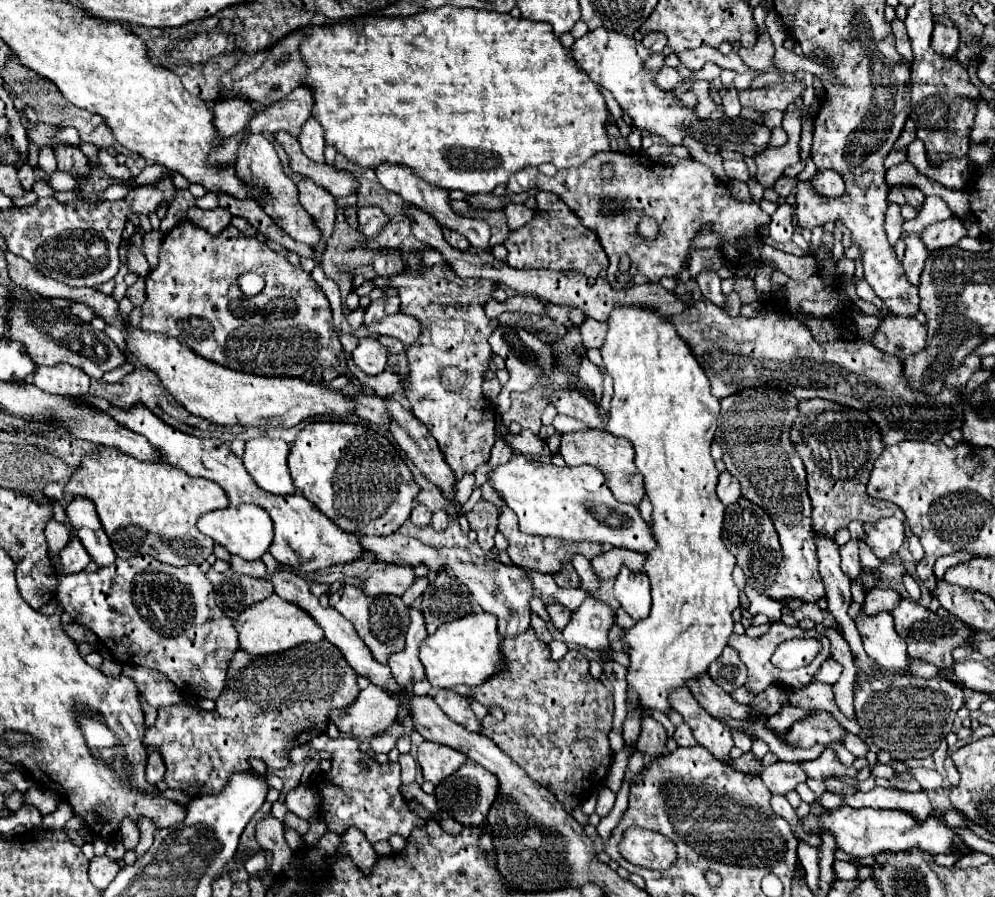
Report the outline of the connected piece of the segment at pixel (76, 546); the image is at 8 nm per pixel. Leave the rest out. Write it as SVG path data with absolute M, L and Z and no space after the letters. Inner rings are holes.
M71 534L67 546L61 550L61 566L63 566L63 574L73 574L73 572L81 572L89 562L89 554L85 552L85 548L79 544L79 538L75 534Z

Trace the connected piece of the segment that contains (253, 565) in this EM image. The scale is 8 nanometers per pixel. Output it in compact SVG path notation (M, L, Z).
M231 556L231 570L247 574L247 576L267 578L267 568L263 560L241 560L239 556Z

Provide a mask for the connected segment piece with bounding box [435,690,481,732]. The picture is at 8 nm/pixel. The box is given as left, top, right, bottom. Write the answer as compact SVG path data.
M437 690L435 694L435 702L439 704L441 710L445 710L445 714L455 720L457 724L463 724L467 730L473 732L481 732L481 722L479 718L473 714L471 704L467 702L467 696L461 696L453 690Z

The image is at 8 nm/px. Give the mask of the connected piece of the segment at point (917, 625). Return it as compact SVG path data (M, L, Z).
M903 600L897 610L893 610L895 616L895 624L897 624L897 632L899 636L907 642L907 652L913 658L921 658L921 660L929 660L931 664L937 664L941 670L949 670L953 664L951 652L959 646L967 646L967 648L975 648L979 644L977 636L979 630L965 624L963 620L957 620L953 614L947 614L943 618L939 618L935 612L931 612L929 608L913 602L913 600Z

